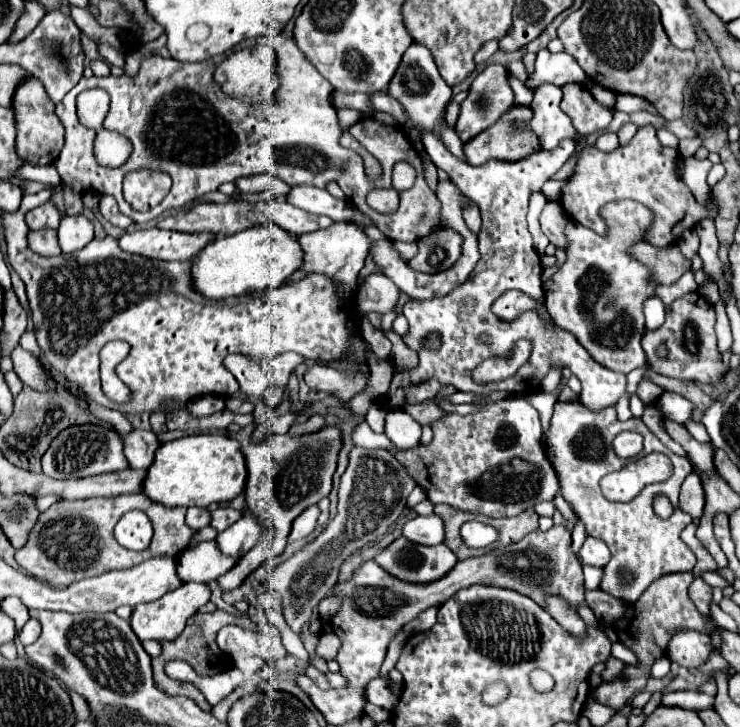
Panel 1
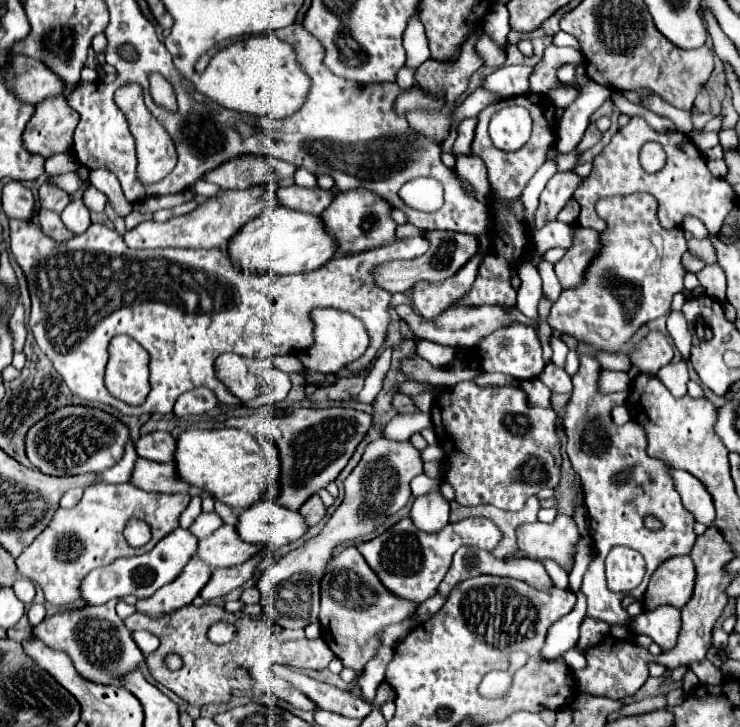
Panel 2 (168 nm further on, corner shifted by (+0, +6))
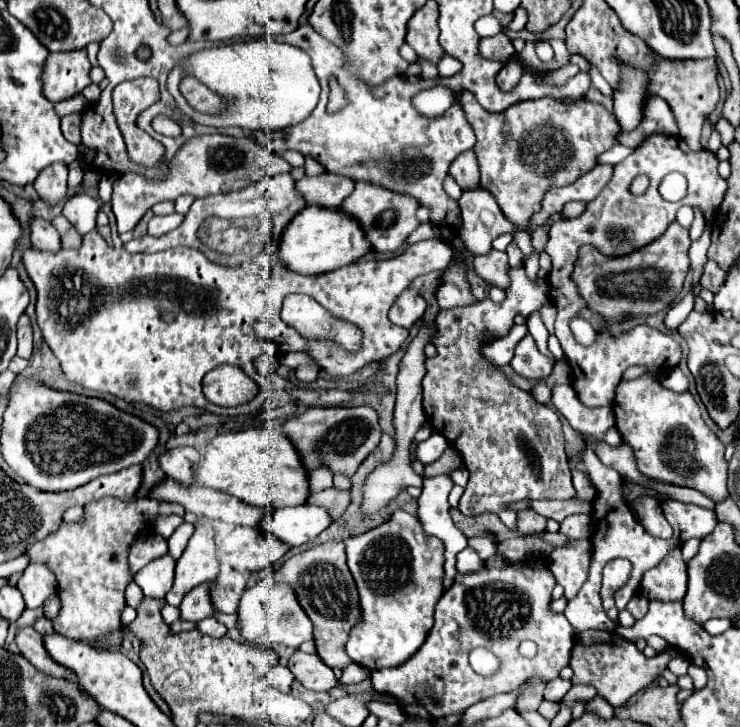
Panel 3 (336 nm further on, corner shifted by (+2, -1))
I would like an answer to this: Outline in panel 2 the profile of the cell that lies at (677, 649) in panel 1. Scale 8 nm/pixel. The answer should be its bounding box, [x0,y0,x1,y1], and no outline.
[631,605,681,651]

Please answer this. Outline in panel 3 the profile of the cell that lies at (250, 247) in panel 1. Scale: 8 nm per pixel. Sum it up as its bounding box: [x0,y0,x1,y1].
[277,206,371,274]

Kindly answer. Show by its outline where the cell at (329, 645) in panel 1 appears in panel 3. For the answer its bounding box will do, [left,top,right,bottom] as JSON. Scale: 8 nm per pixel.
[289,650,339,692]

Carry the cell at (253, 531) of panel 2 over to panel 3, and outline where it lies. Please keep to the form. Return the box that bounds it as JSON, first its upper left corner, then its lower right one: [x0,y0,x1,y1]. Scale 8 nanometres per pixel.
[261,504,333,546]

